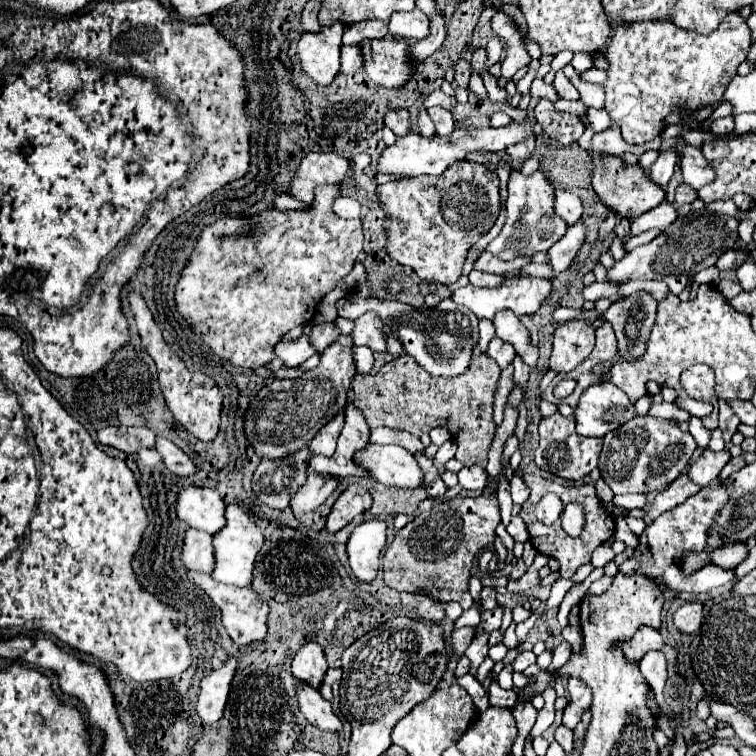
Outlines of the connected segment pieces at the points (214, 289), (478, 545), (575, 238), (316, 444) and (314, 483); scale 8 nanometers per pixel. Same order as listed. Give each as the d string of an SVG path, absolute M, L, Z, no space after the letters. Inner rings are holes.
M337 183L337 185L319 185L315 189L315 199L313 203L309 203L305 209L293 209L293 211L279 211L279 209L269 209L269 211L261 211L261 213L255 213L255 215L247 215L247 217L223 217L211 225L207 225L203 229L203 233L197 237L195 245L193 245L193 251L181 271L181 277L177 281L177 287L175 287L175 303L177 303L177 311L189 321L193 333L211 349L211 353L223 361L229 361L237 367L247 367L247 369L257 369L257 367L263 367L265 363L269 363L273 359L273 347L277 345L277 341L291 329L299 327L299 325L305 325L313 319L315 315L315 309L319 305L319 301L337 287L337 283L351 273L355 261L357 261L357 255L363 247L363 233L361 233L361 221L345 221L341 219L339 215L333 213L333 201L341 195L343 191L343 185Z
M487 477L487 487L479 497L455 497L447 503L417 515L407 523L383 553L385 583L395 591L429 589L437 601L457 601L465 611L473 607L469 593L471 563L479 549L493 547L501 511L495 493L495 479Z
M575 223L575 225L571 225L567 229L567 233L563 235L563 239L557 241L547 251L547 257L549 257L547 259L547 267L553 271L553 277L559 275L559 273L563 273L571 265L571 261L577 255L577 251L579 251L579 247L581 247L583 241L585 241L585 227L581 223Z
M343 413L337 415L337 419L331 419L331 421L313 437L313 443L309 443L311 455L331 457L331 455L335 453L337 437L339 437L339 433L341 433L341 427L343 427Z
M309 473L307 475L307 483L291 499L293 515L297 517L297 515L311 513L313 509L317 509L333 493L333 489L337 485L339 485L339 481L335 481L335 479L327 479L323 475Z

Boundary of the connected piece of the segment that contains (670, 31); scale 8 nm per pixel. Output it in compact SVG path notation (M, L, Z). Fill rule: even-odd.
M731 11L709 35L683 31L675 23L649 21L615 27L603 49L609 61L605 89L605 111L621 125L623 139L633 145L653 141L665 129L665 119L683 109L699 109L723 99L737 67L751 47L747 17Z

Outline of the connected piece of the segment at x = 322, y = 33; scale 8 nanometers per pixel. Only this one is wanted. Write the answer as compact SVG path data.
M335 21L329 27L321 27L317 33L303 33L297 43L303 71L319 85L329 85L339 73L341 35L343 23Z

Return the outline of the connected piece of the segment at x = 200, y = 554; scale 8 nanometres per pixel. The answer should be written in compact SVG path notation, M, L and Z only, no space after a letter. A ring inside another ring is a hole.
M187 529L183 537L181 563L191 571L211 573L213 569L213 545L211 535L199 529Z

